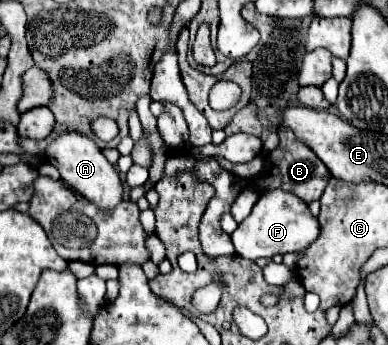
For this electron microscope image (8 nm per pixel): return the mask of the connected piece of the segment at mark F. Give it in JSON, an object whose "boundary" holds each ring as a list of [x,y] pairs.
{"boundary":[[[265,191],[259,201],[255,203],[251,215],[239,223],[235,233],[231,235],[235,251],[251,261],[257,261],[261,257],[273,257],[277,253],[285,255],[291,251],[303,251],[307,245],[311,245],[319,237],[319,221],[311,215],[309,207],[301,203],[295,195],[289,195],[287,191]]]}

